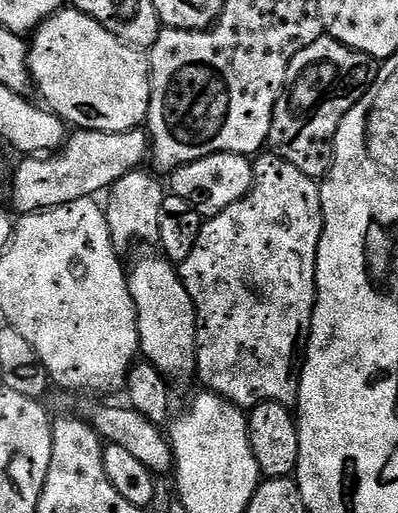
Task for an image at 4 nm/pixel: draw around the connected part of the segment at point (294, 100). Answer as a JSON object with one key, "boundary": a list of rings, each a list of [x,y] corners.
{"boundary":[[[329,36],[318,38],[304,52],[300,52],[288,64],[288,76],[280,96],[276,100],[276,108],[272,116],[272,128],[268,139],[269,149],[280,160],[288,160],[295,168],[300,168],[304,176],[315,180],[325,179],[326,174],[334,163],[334,137],[348,112],[374,85],[374,75],[376,73],[375,59],[370,58],[364,52],[356,52],[344,44],[340,44],[336,39]]]}

